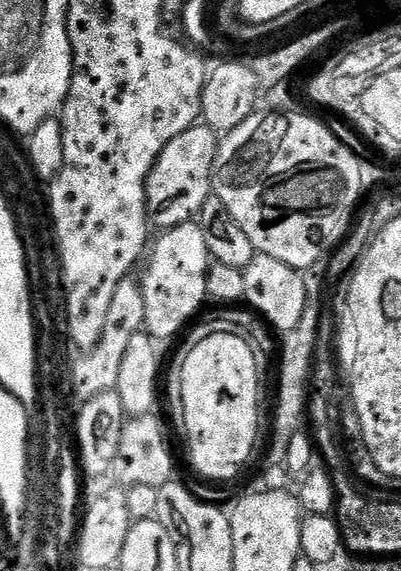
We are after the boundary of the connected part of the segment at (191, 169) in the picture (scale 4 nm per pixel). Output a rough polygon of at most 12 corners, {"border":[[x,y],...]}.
{"border":[[198,123],[163,147],[145,184],[158,230],[213,191],[218,134]]}

